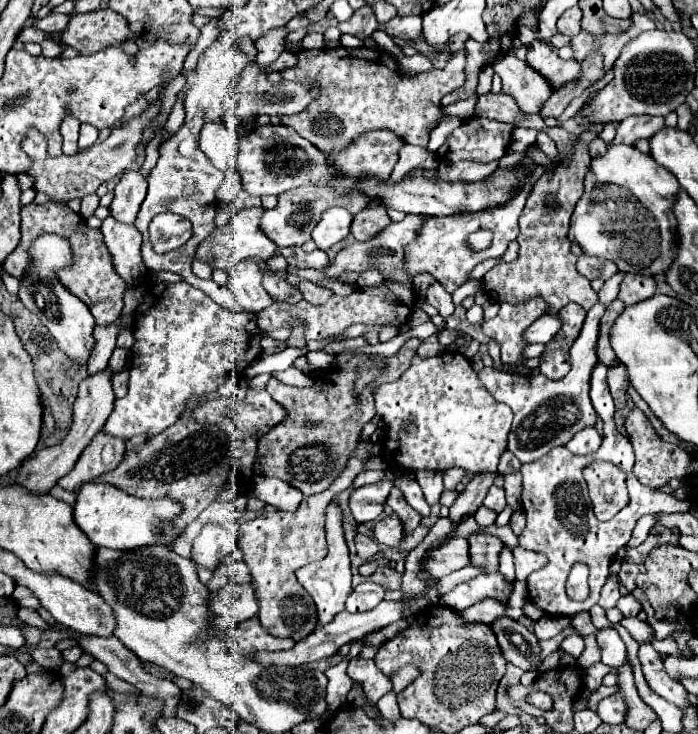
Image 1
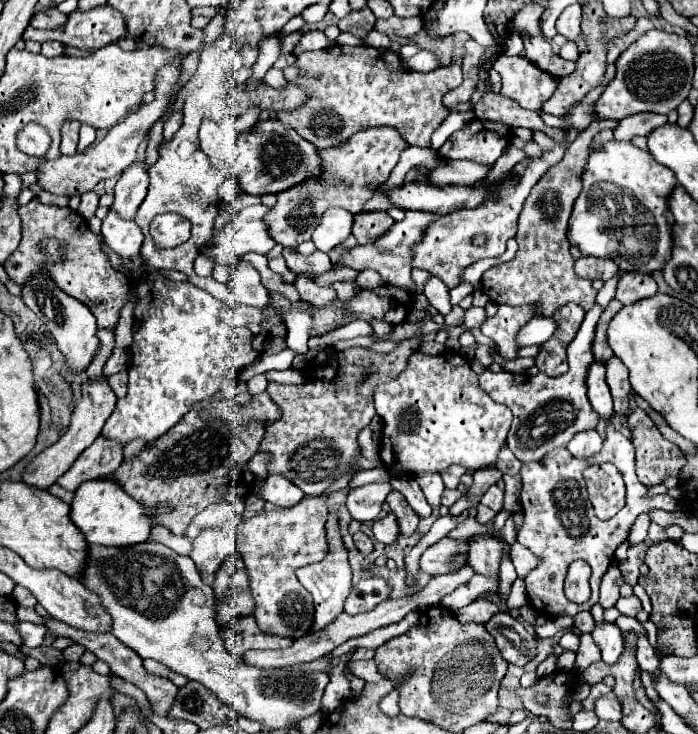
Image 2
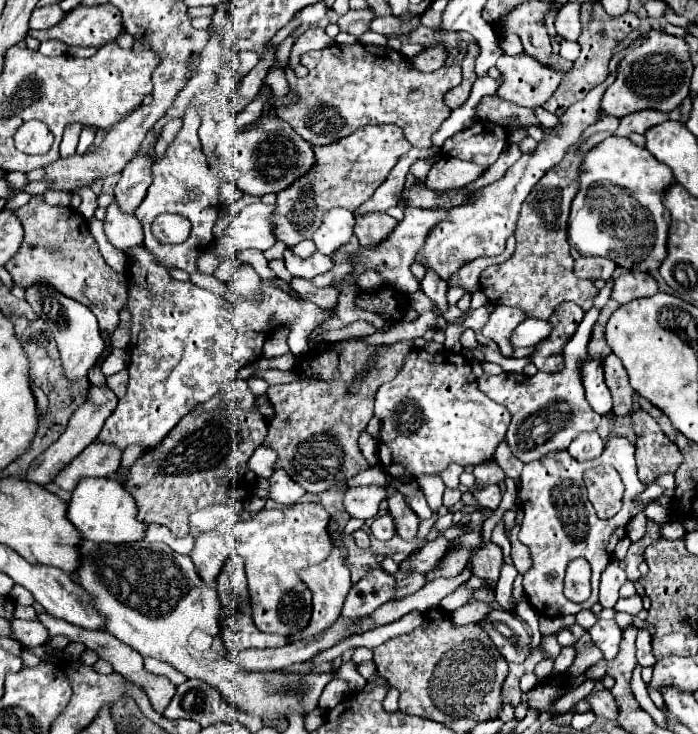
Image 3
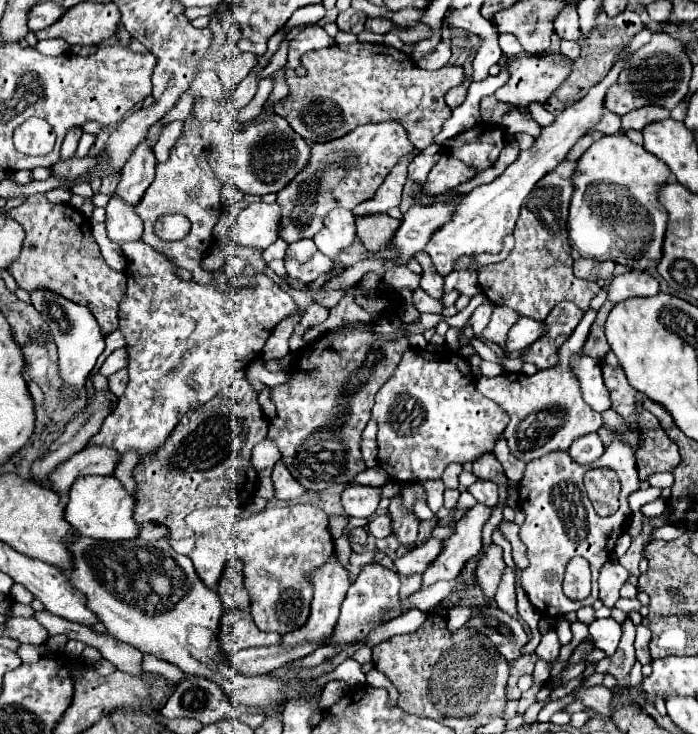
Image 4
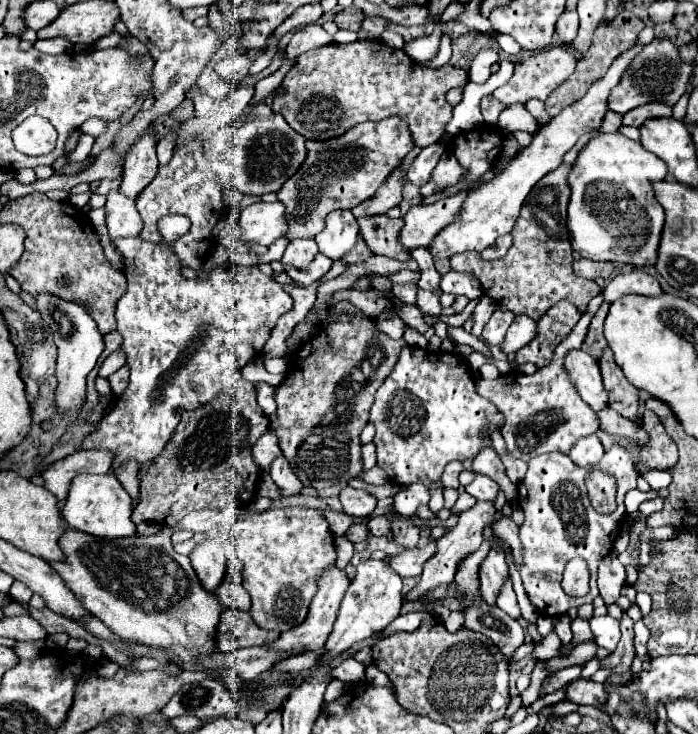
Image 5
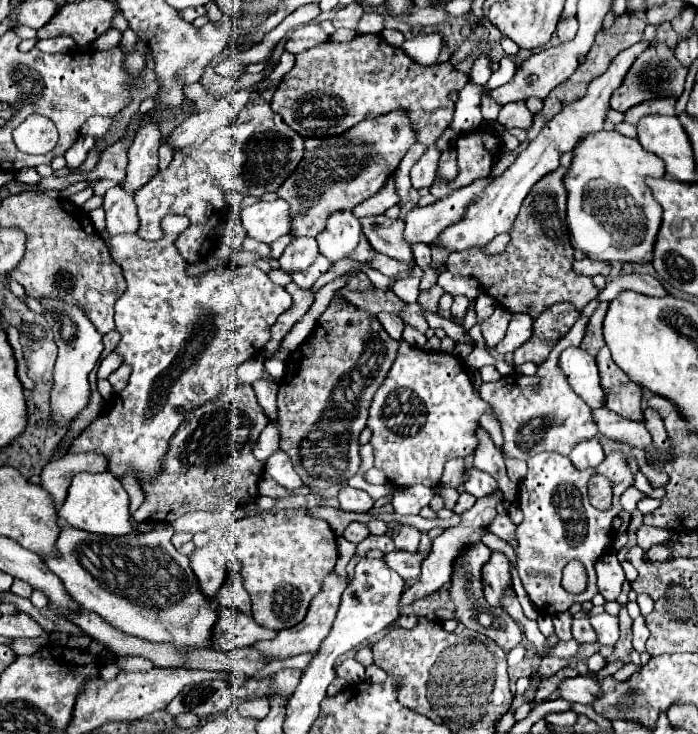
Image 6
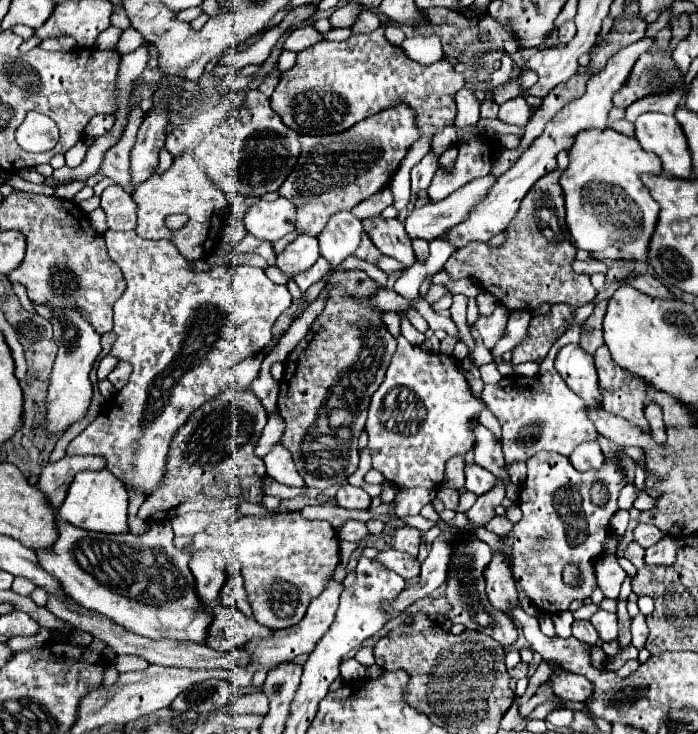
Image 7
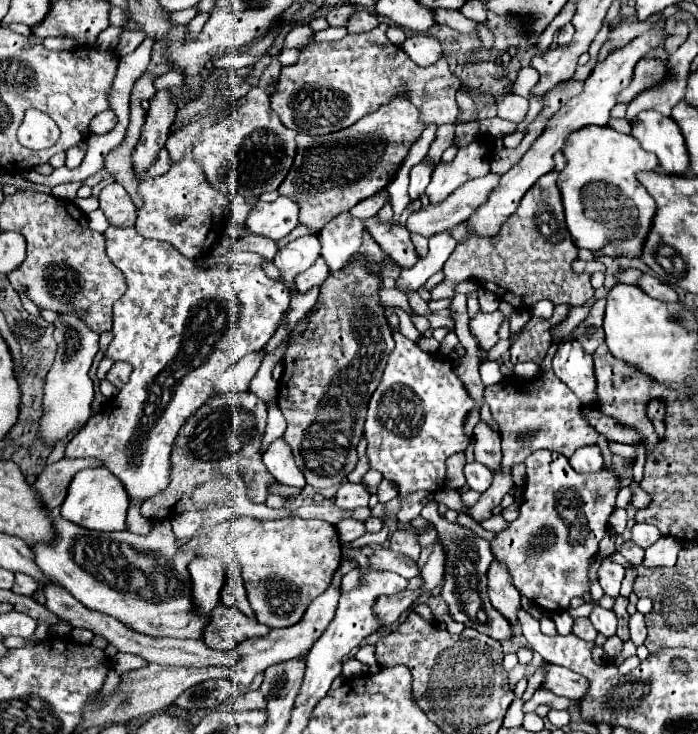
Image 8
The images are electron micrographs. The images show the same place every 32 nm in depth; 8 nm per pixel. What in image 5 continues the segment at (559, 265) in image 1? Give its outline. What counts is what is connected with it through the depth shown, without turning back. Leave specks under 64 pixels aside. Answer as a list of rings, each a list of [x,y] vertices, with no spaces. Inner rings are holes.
[[[608,110],[599,131],[612,133],[622,125],[622,115]],[[560,164],[554,172],[546,174],[536,186],[534,192],[530,192],[530,196],[524,200],[522,212],[516,220],[516,226],[512,230],[514,236],[514,244],[508,250],[508,254],[502,260],[494,260],[494,262],[484,262],[480,260],[480,256],[476,252],[464,252],[462,256],[454,256],[452,260],[452,270],[456,272],[472,272],[476,274],[476,278],[482,284],[482,290],[488,298],[496,300],[498,306],[506,306],[510,308],[514,314],[526,314],[532,320],[540,320],[556,302],[560,300],[568,300],[572,304],[576,304],[576,308],[580,308],[580,312],[586,312],[588,302],[602,292],[602,288],[586,278],[578,278],[572,272],[572,248],[570,248],[570,240],[568,240],[568,228],[566,228],[566,208],[568,208],[568,200],[570,200],[570,186],[568,186],[568,174],[570,174],[572,164]]]

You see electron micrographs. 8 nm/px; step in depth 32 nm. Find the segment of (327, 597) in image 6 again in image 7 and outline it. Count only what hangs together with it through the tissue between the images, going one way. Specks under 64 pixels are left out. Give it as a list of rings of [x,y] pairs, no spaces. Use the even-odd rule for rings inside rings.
[[[330,576],[324,592],[310,602],[308,612],[306,612],[306,616],[304,616],[302,622],[298,622],[296,626],[284,628],[284,630],[276,630],[272,638],[252,640],[250,644],[246,644],[246,652],[250,652],[254,656],[254,670],[270,666],[270,664],[280,664],[280,662],[292,660],[298,654],[310,654],[316,648],[316,644],[320,642],[320,638],[326,634],[326,630],[330,628],[330,624],[334,622],[334,614],[338,610],[338,598],[340,598],[342,590],[344,590],[344,584],[336,582],[334,576]]]

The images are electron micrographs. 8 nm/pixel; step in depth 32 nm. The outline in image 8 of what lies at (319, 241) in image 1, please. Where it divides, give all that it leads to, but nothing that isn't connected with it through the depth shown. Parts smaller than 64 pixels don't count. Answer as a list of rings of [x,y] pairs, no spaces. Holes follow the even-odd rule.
[[[342,212],[326,224],[318,238],[322,244],[320,256],[328,262],[330,272],[344,268],[346,260],[356,254],[356,250],[362,244],[362,234],[364,234],[362,220],[350,216],[350,212]]]

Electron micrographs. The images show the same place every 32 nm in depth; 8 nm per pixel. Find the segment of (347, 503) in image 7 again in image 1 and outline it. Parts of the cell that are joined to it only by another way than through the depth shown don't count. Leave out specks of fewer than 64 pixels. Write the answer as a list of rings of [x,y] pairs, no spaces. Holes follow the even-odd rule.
[[[394,476],[384,478],[382,482],[376,482],[376,484],[356,488],[350,498],[350,510],[352,510],[354,520],[358,524],[376,520],[384,512],[384,502],[386,502],[392,486],[394,486]]]

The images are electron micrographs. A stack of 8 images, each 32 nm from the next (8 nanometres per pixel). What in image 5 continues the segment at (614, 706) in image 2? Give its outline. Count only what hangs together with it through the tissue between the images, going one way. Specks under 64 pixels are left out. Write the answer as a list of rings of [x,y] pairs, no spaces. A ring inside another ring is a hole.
[[[578,678],[578,680],[574,680],[572,684],[568,684],[568,688],[566,688],[566,698],[568,698],[570,702],[588,704],[588,706],[594,706],[594,708],[600,710],[600,708],[606,704],[608,692],[604,690],[602,684],[596,684],[596,682]]]

